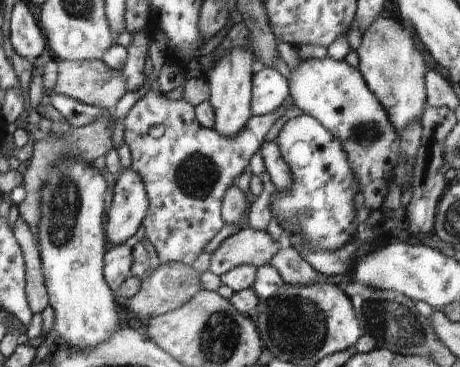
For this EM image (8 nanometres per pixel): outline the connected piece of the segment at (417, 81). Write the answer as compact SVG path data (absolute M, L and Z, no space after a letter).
M398 28L396 36L366 36L362 32L362 42L355 50L359 56L357 69L365 77L374 96L388 110L389 119L398 130L404 130L414 120L419 120L427 106L424 92L424 58L414 48L410 36L404 36L404 28Z

